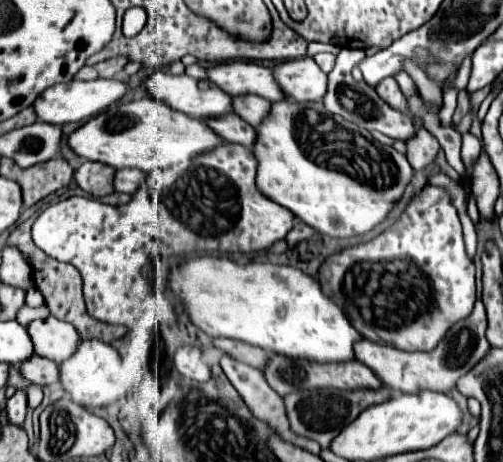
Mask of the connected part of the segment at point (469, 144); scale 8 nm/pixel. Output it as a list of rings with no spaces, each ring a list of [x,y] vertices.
[[[472,133],[462,135],[462,161],[468,167],[468,175],[472,175],[472,163],[480,155],[480,151],[482,151],[482,143],[476,135],[472,135]]]

